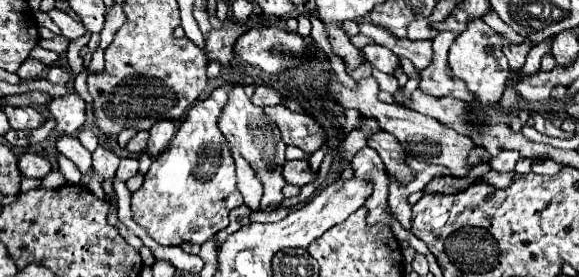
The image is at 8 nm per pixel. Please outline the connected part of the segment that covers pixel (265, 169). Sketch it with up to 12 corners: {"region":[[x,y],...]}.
{"region":[[234,87],[220,131],[262,181],[262,211],[284,201],[280,129]]}

